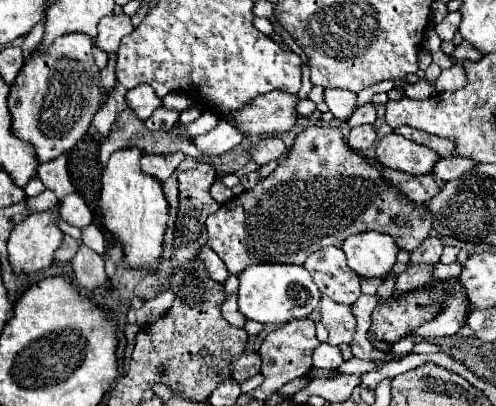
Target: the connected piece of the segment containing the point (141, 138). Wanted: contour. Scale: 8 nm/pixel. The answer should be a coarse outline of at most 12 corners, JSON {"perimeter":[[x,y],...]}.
{"perimeter":[[130,109],[118,113],[100,143],[100,163],[136,147],[144,155],[182,151],[196,157],[192,139],[150,131]]}

